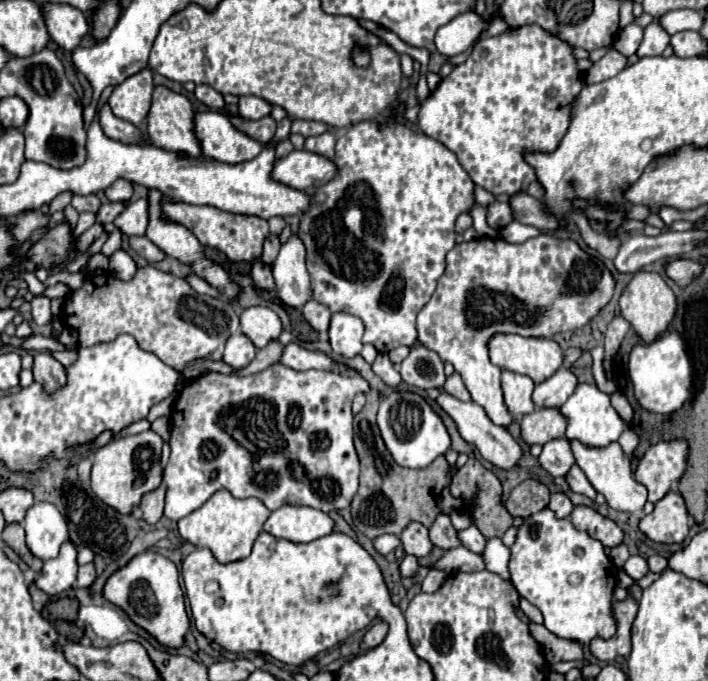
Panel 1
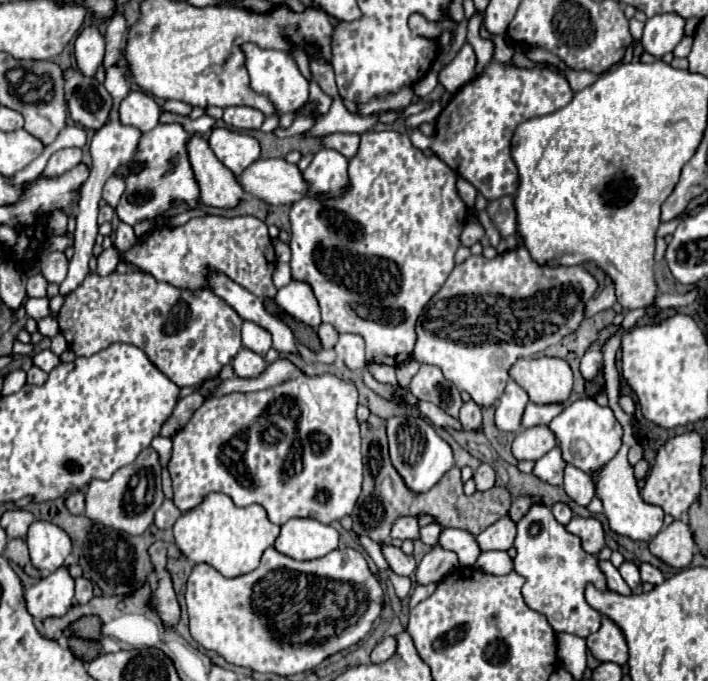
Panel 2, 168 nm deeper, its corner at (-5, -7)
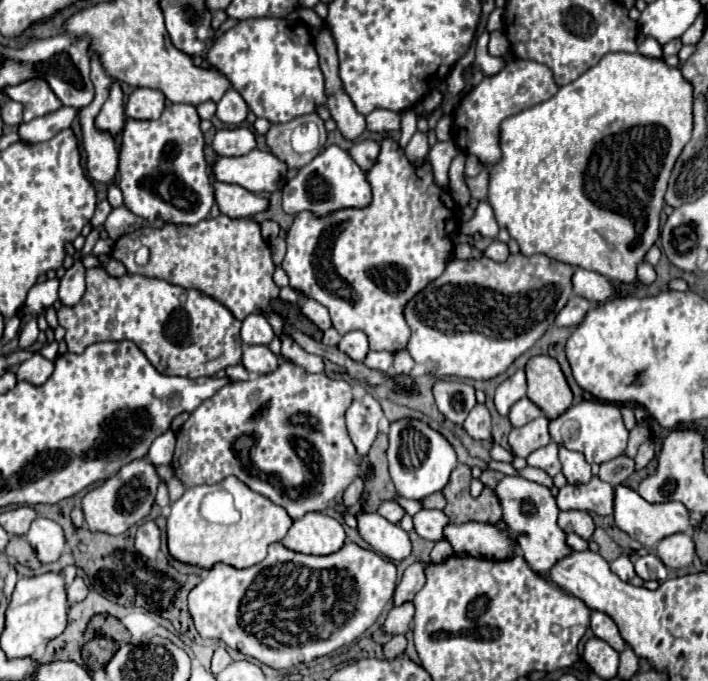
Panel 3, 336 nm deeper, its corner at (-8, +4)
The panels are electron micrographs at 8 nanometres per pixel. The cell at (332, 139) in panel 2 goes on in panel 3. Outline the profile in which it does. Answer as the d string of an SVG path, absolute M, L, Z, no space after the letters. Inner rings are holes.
M358 141L350 147L348 151L352 155L352 159L364 169L368 171L374 163L376 163L376 157L380 153L380 145L376 141Z

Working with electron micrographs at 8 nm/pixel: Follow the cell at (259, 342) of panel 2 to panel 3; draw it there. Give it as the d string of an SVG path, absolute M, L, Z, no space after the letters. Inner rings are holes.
M254 313L242 321L240 337L246 345L268 345L276 337L276 333L264 315Z

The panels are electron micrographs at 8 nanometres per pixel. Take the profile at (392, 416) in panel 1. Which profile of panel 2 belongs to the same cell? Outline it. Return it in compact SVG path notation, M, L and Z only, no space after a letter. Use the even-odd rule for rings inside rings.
M407 416L389 418L387 436L389 436L391 462L413 492L425 492L433 488L441 480L441 476L453 466L451 446L443 438L439 438L433 426L423 418L407 418Z

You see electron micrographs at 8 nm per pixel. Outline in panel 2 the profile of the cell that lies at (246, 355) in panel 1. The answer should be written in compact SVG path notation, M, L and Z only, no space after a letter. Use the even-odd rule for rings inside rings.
M241 348L241 352L233 358L233 370L239 378L253 378L261 374L265 366L265 360L255 352L249 352L249 348Z

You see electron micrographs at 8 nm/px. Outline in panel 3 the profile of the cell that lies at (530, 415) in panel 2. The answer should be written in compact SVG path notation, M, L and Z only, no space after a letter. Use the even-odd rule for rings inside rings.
M522 397L520 401L516 401L508 413L508 419L512 423L512 427L522 427L526 423L530 423L532 419L540 417L542 411L528 399L528 397Z

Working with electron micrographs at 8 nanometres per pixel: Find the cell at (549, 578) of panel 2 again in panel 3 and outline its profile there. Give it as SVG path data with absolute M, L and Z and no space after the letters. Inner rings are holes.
M506 475L496 487L494 493L502 505L502 521L520 535L520 549L522 555L526 559L526 563L534 569L534 573L538 575L546 575L550 571L550 567L560 561L562 557L566 557L572 549L566 545L566 533L558 527L556 519L558 519L558 505L556 499L552 497L550 489L528 481L524 477L510 477Z

